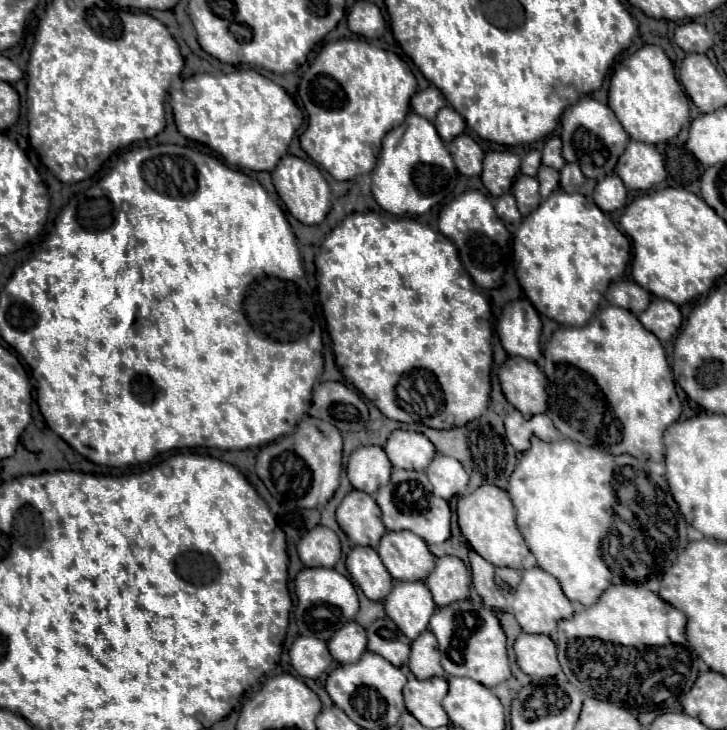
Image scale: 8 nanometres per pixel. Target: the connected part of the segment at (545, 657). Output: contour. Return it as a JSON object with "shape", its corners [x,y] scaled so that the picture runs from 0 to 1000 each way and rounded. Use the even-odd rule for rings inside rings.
{"shape":[[[718,866],[707,879],[707,893],[718,921],[735,929],[754,929],[770,921],[765,882],[751,868]]]}

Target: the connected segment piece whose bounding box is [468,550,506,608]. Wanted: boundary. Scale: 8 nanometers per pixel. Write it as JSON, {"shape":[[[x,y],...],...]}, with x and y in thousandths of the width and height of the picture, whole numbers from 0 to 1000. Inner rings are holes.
{"shape":[[[652,753],[644,756],[644,764],[646,764],[646,778],[649,778],[649,800],[655,811],[663,816],[663,822],[671,830],[696,833],[696,822],[691,819],[691,814],[685,811],[680,800],[680,775]]]}

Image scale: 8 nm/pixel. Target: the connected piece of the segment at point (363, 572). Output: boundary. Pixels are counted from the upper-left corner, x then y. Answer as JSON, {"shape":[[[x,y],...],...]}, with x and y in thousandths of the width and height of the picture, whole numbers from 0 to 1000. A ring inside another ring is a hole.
{"shape":[[[487,748],[476,762],[476,778],[509,822],[528,822],[539,805],[536,784],[531,784],[520,756],[509,748]]]}

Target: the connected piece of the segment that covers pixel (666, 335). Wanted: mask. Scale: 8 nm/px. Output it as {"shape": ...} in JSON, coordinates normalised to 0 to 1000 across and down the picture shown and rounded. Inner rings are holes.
{"shape":[[[900,408],[889,422],[889,427],[883,427],[878,436],[883,447],[900,455],[911,468],[922,466],[935,452],[938,444],[938,430],[933,419],[913,408]]]}

